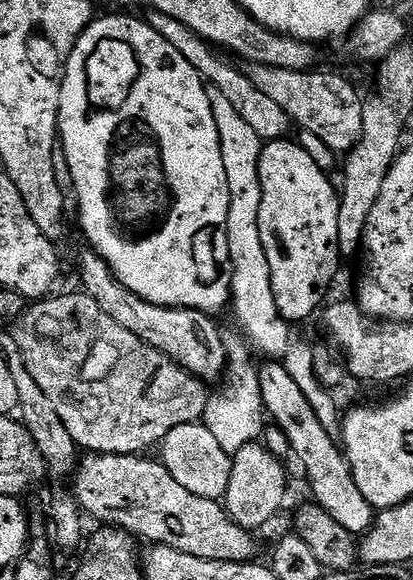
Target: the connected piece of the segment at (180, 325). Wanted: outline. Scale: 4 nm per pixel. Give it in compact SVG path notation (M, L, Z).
M84 249L79 255L79 275L83 278L82 290L85 294L93 297L93 301L97 301L97 305L101 305L101 309L105 309L105 313L109 313L109 317L117 321L117 325L129 329L133 337L141 337L141 341L177 360L186 371L204 381L212 381L211 379L217 378L218 375L220 378L226 372L229 351L226 346L223 348L223 339L215 328L216 320L212 316L188 307L153 305L137 297L137 293L121 285L107 262L90 249Z

